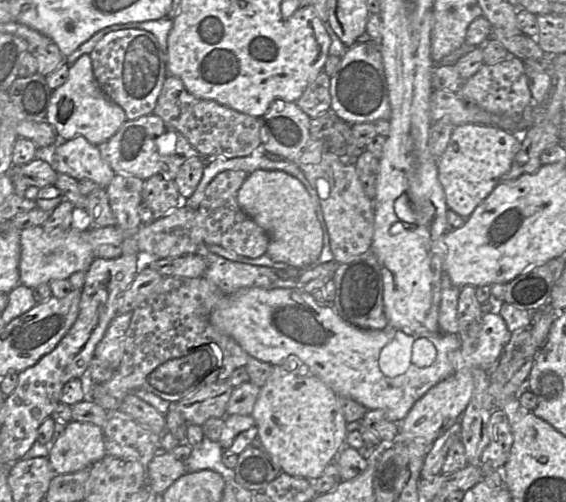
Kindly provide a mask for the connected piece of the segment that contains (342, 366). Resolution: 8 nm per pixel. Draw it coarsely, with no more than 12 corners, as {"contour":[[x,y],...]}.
{"contour":[[302,286],[208,314],[249,356],[294,355],[338,397],[401,422],[454,372],[458,333],[353,326]]}

